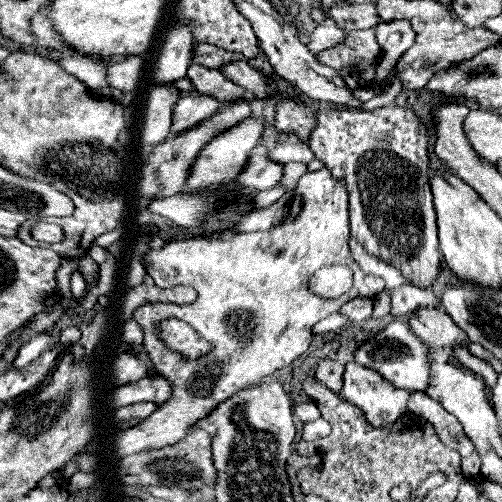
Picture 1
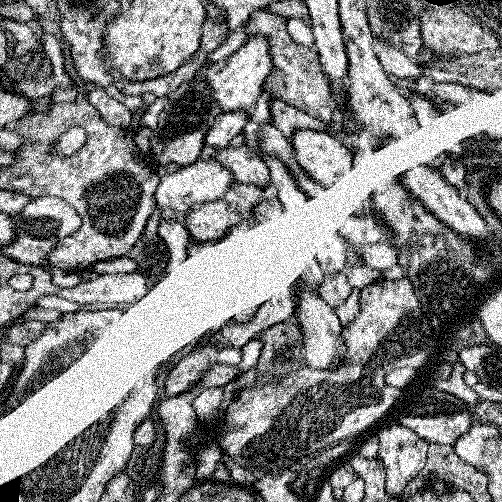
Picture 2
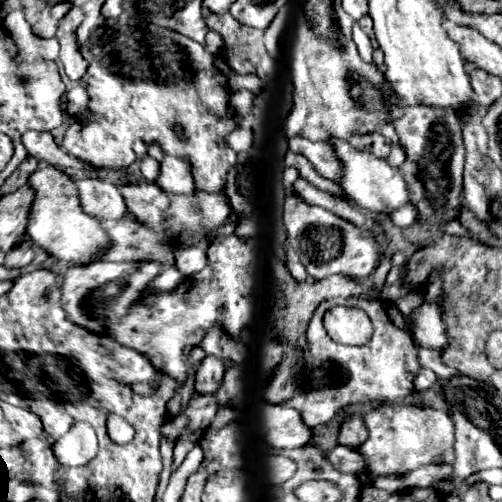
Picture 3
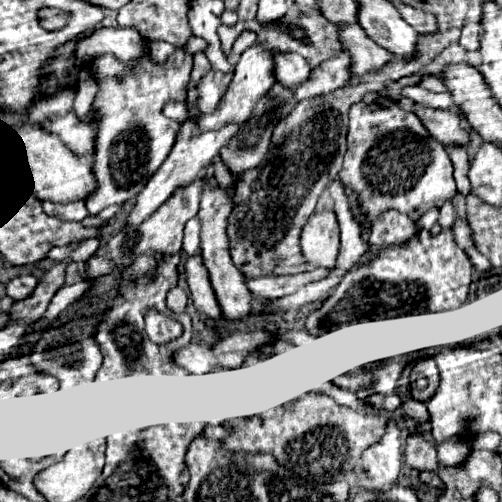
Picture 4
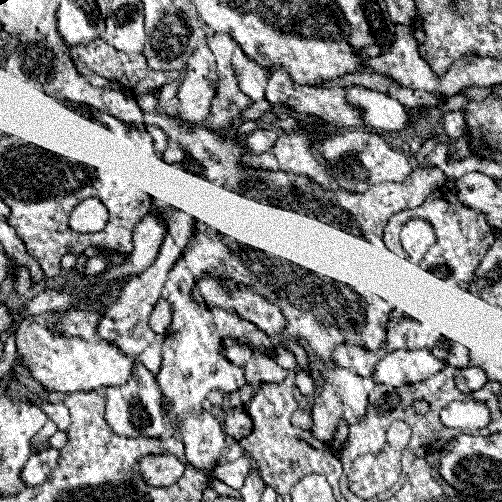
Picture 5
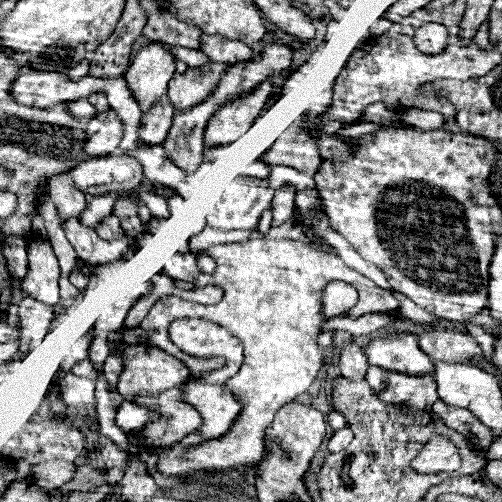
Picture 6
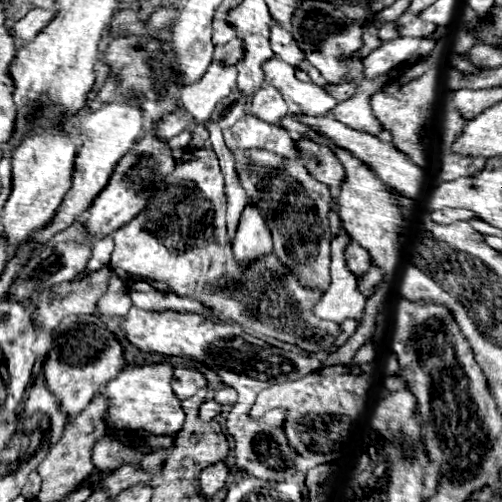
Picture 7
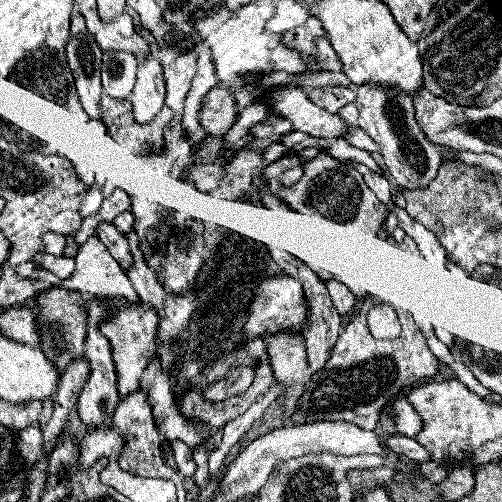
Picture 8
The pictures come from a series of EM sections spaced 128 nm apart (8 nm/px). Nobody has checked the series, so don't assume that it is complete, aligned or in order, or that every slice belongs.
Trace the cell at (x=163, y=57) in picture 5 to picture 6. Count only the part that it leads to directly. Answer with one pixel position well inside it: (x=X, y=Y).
(x=112, y=173)

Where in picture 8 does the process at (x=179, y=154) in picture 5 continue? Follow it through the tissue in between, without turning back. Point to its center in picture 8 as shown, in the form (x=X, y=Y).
(x=125, y=222)

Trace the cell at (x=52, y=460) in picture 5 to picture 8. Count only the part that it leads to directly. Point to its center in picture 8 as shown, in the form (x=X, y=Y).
(x=8, y=501)

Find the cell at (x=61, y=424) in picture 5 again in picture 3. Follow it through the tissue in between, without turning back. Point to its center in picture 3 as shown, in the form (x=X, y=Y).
(x=7, y=214)

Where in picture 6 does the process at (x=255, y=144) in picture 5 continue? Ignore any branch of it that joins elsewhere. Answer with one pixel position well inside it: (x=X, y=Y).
(x=186, y=90)

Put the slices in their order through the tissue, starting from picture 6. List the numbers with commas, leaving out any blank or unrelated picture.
6, 1, 2, 7, 4, 8, 3, 5

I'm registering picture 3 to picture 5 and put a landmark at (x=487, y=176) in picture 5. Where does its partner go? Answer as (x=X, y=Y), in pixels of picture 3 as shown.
(x=450, y=317)

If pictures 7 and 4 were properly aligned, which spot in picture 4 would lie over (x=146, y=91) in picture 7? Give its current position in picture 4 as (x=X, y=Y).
(x=415, y=36)

